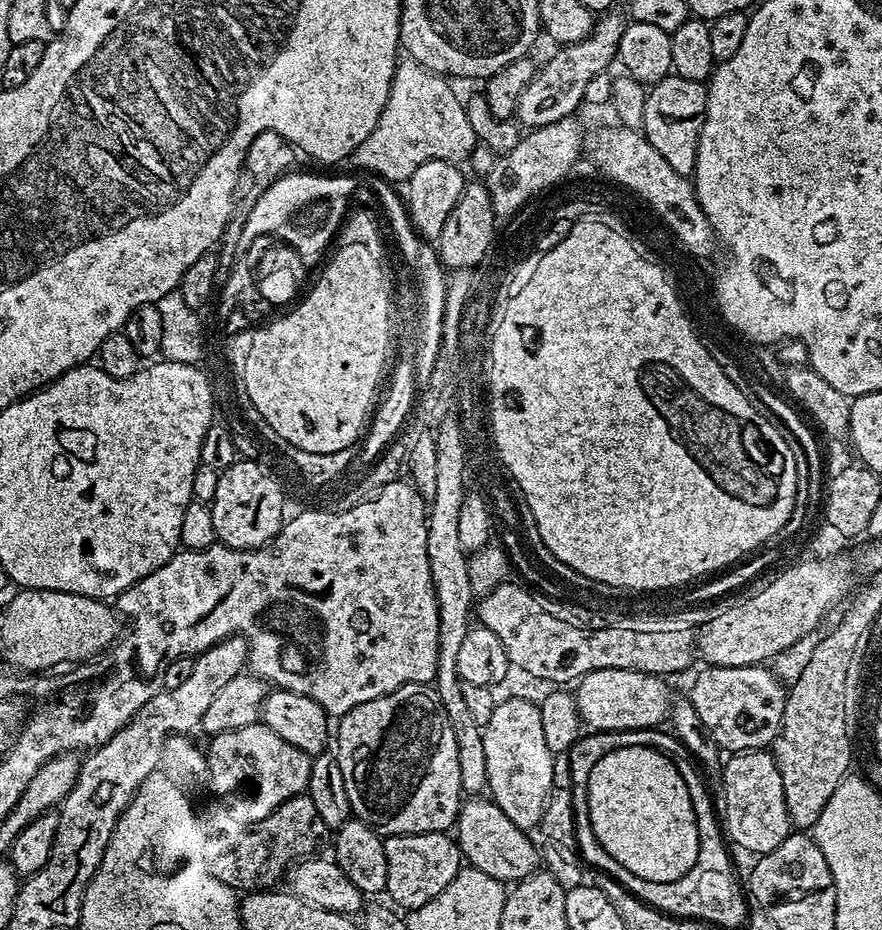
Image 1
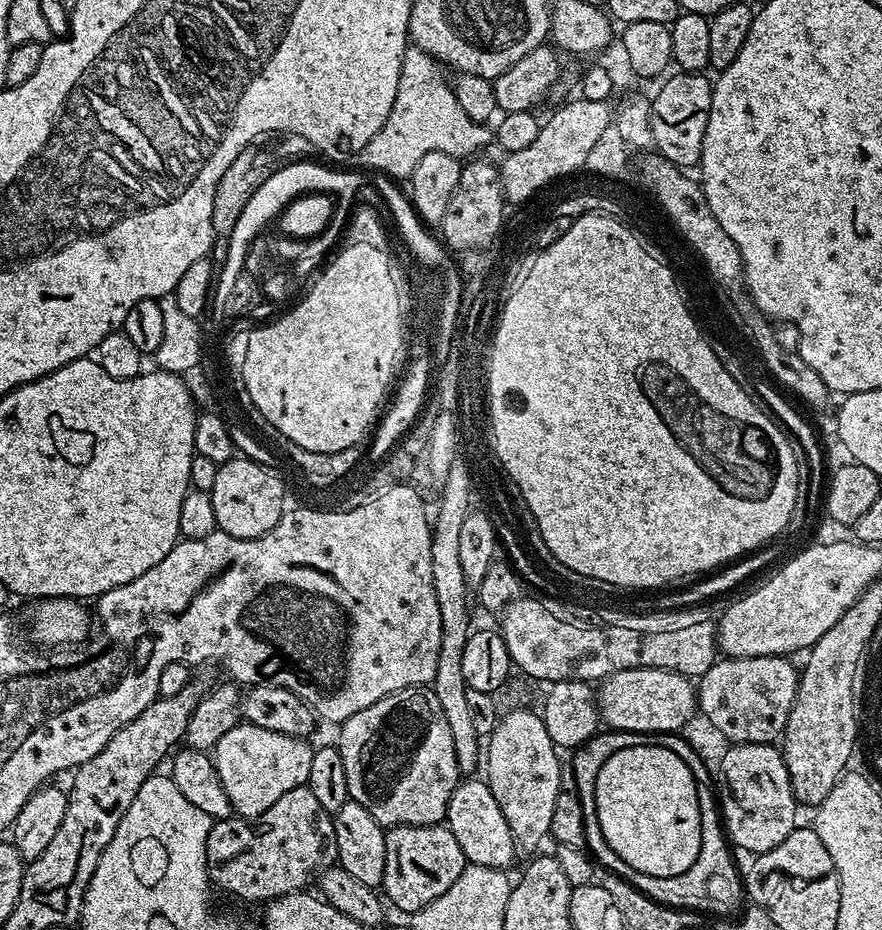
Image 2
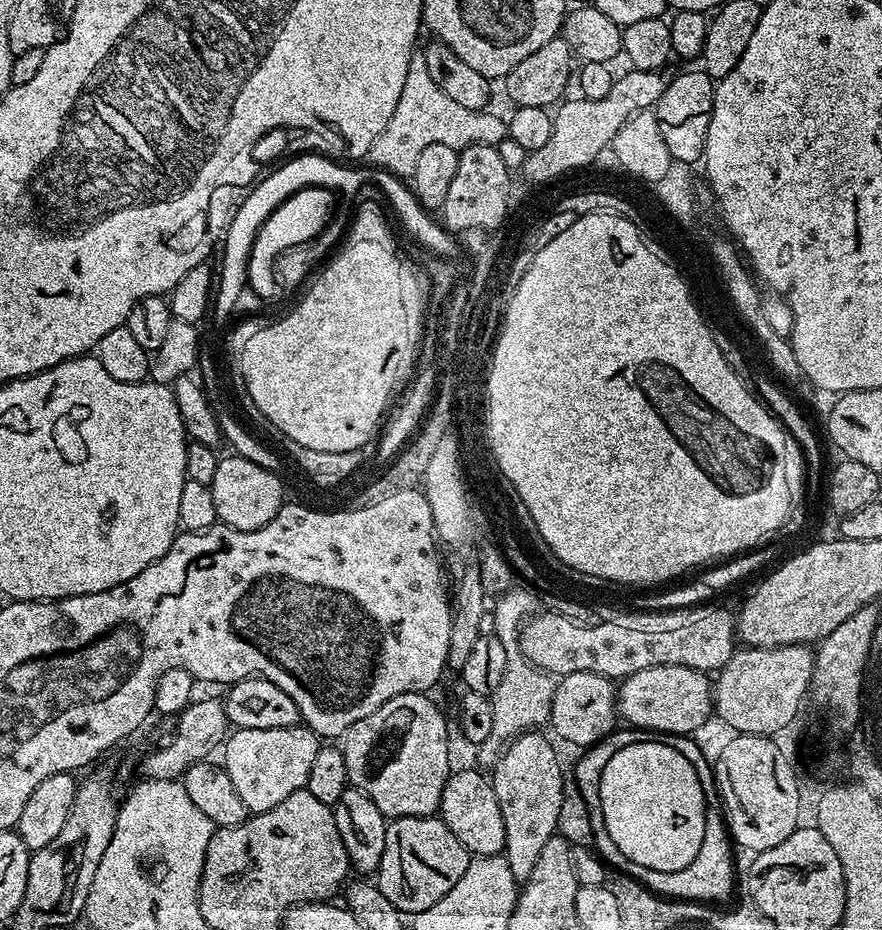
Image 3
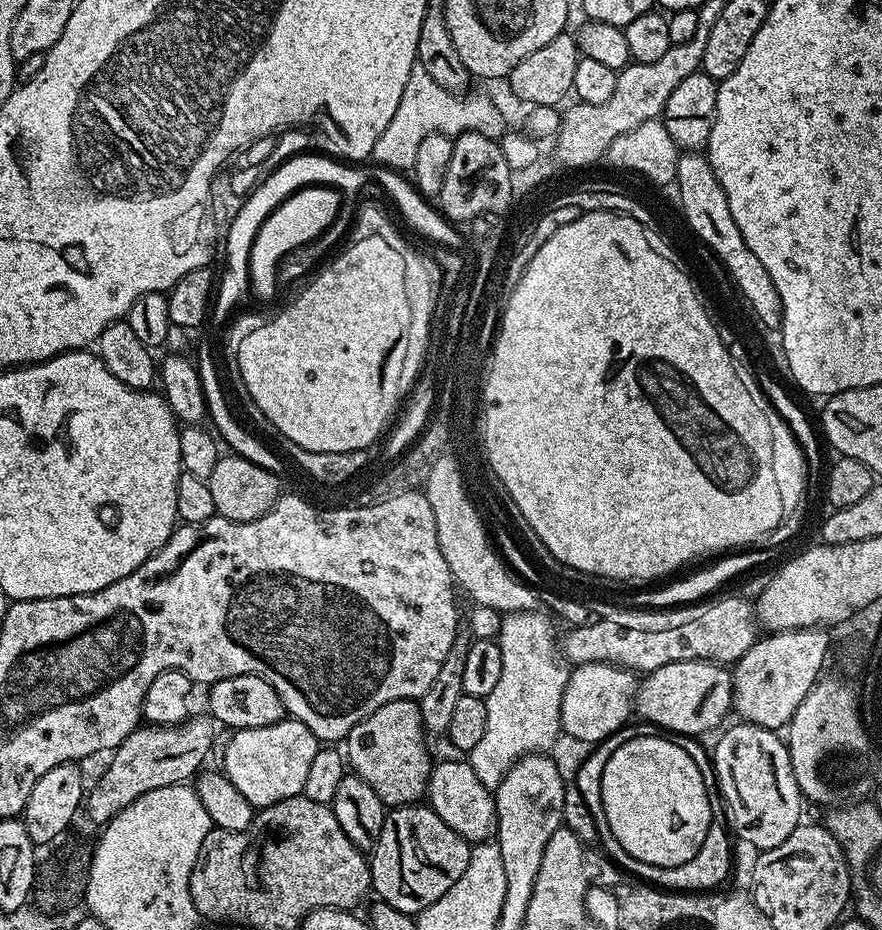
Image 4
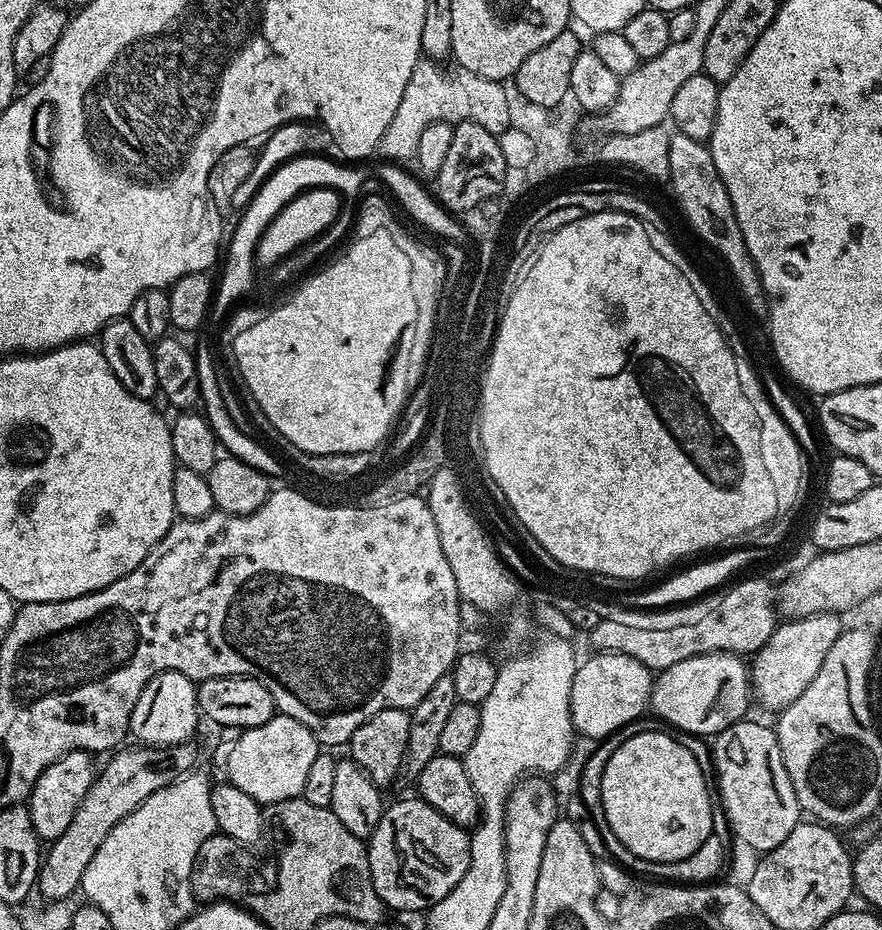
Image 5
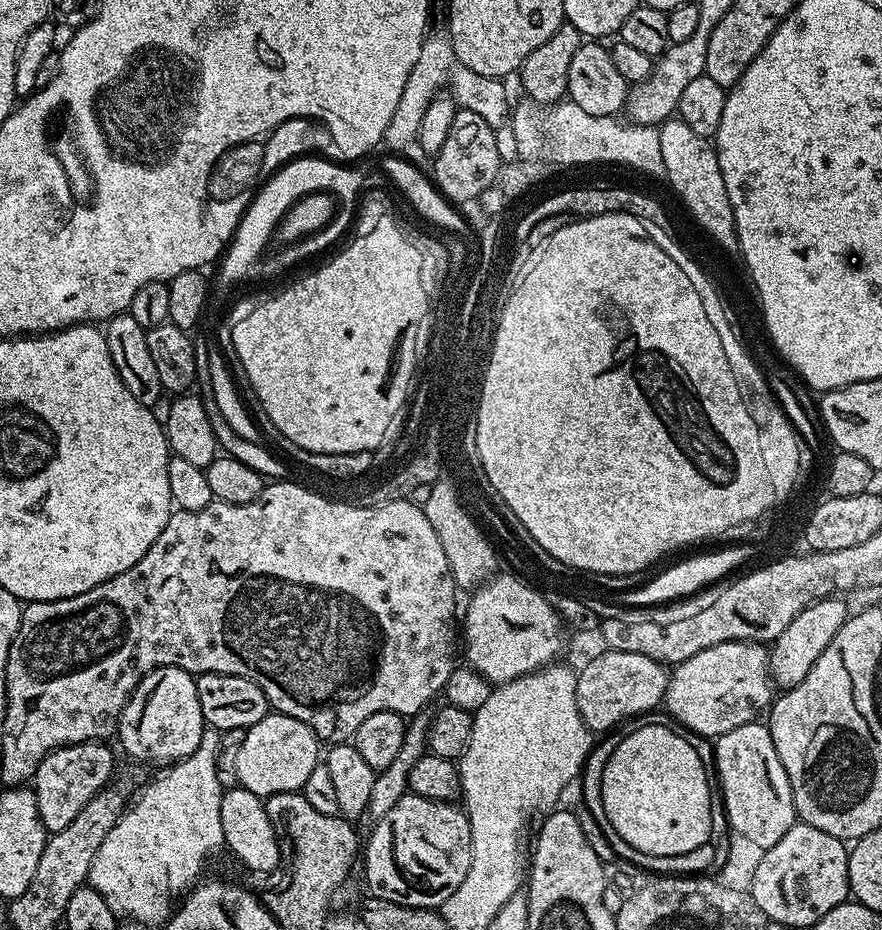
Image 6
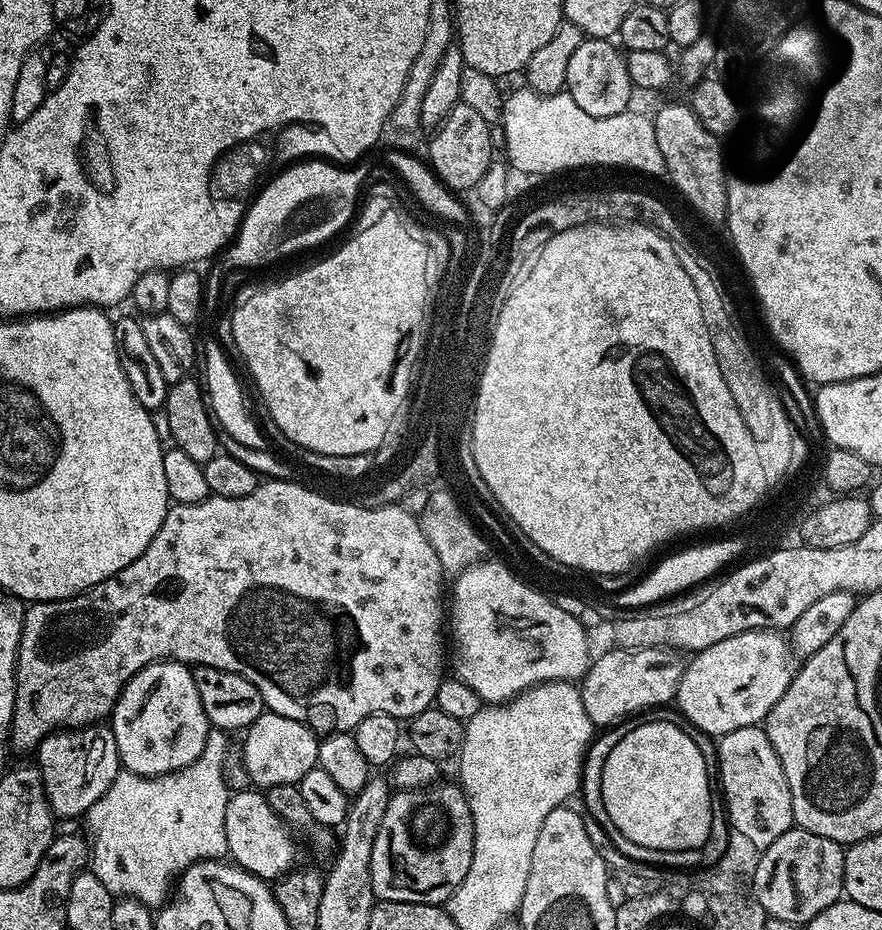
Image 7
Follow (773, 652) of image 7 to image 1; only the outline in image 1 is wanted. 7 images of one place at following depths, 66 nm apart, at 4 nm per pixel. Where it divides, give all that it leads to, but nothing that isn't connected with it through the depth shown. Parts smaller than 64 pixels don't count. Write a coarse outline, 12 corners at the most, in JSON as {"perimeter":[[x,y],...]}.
{"perimeter":[[594,670],[574,688],[581,721],[632,732],[669,719],[650,672]]}

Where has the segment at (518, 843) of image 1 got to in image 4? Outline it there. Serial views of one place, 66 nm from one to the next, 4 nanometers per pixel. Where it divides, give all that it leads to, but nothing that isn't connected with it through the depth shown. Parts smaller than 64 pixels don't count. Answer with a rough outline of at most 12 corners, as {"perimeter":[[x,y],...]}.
{"perimeter":[[467,759],[433,763],[427,803],[469,845],[493,839],[496,802]]}

